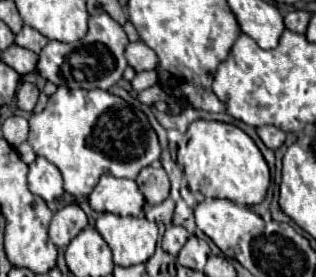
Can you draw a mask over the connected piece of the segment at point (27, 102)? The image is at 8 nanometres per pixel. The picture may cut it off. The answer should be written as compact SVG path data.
M21 82L19 90L17 90L17 106L21 110L33 110L33 106L37 104L37 98L39 98L39 90L35 84L31 82Z

